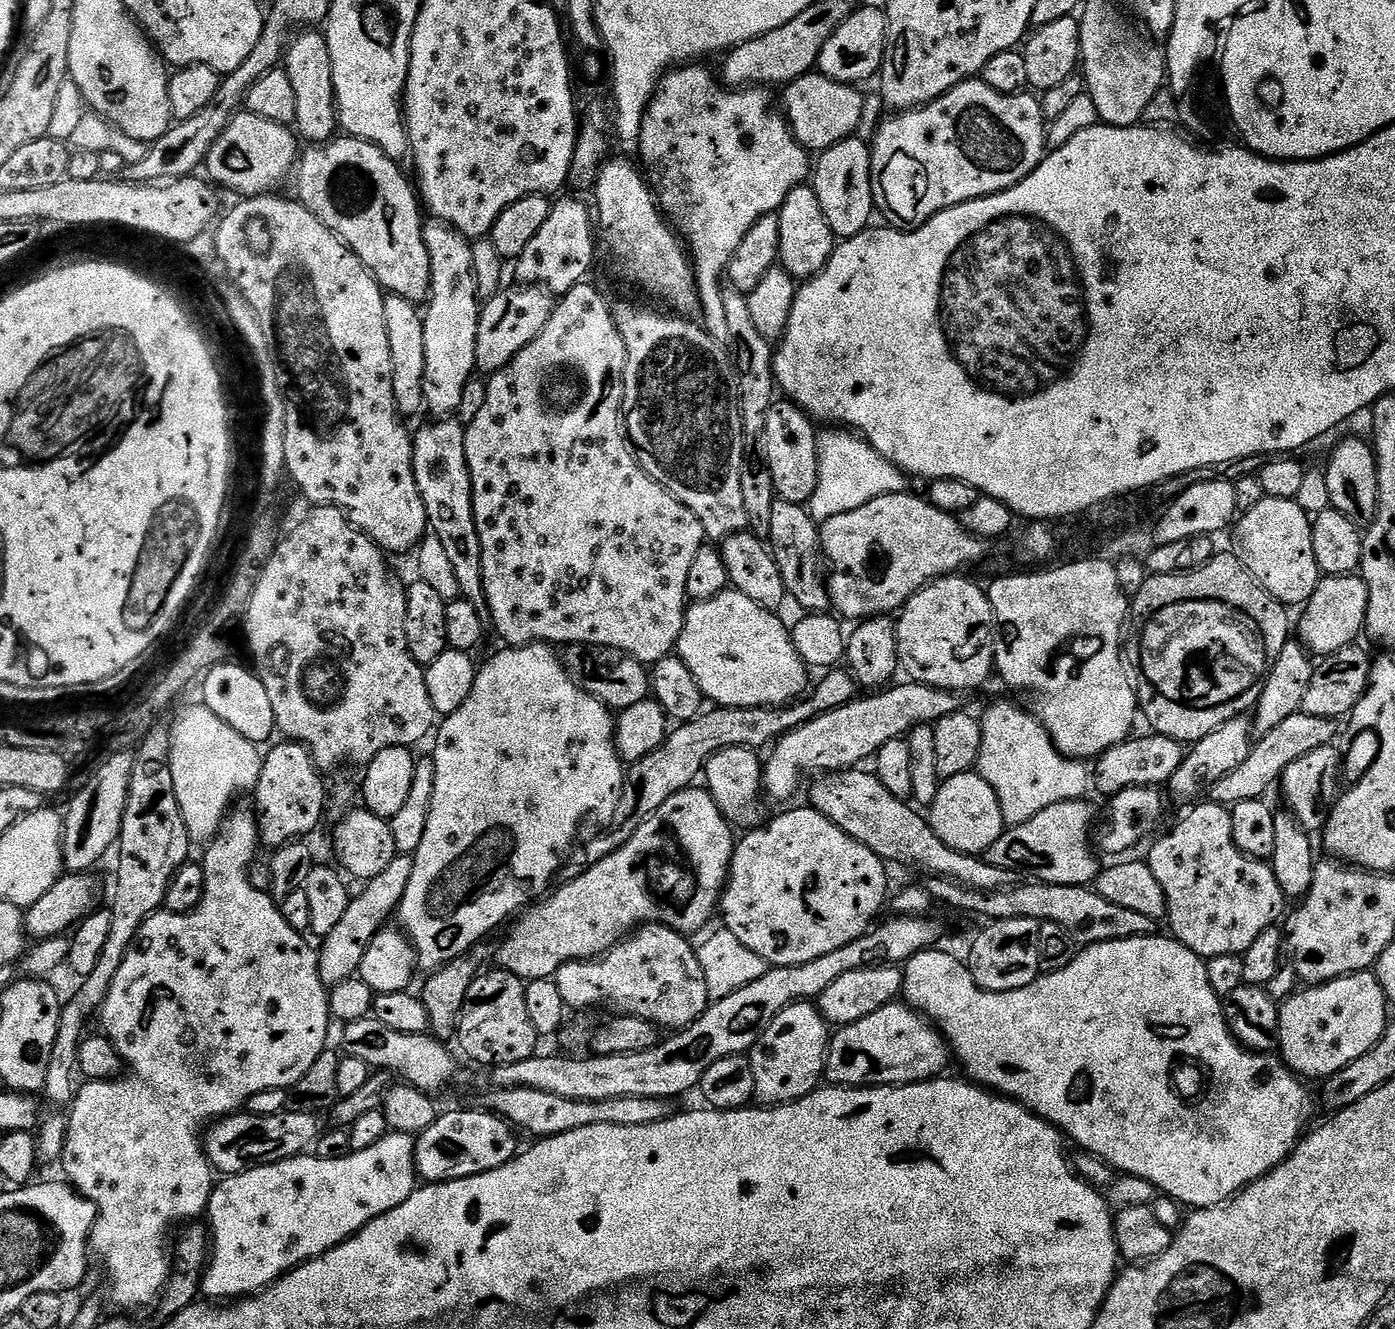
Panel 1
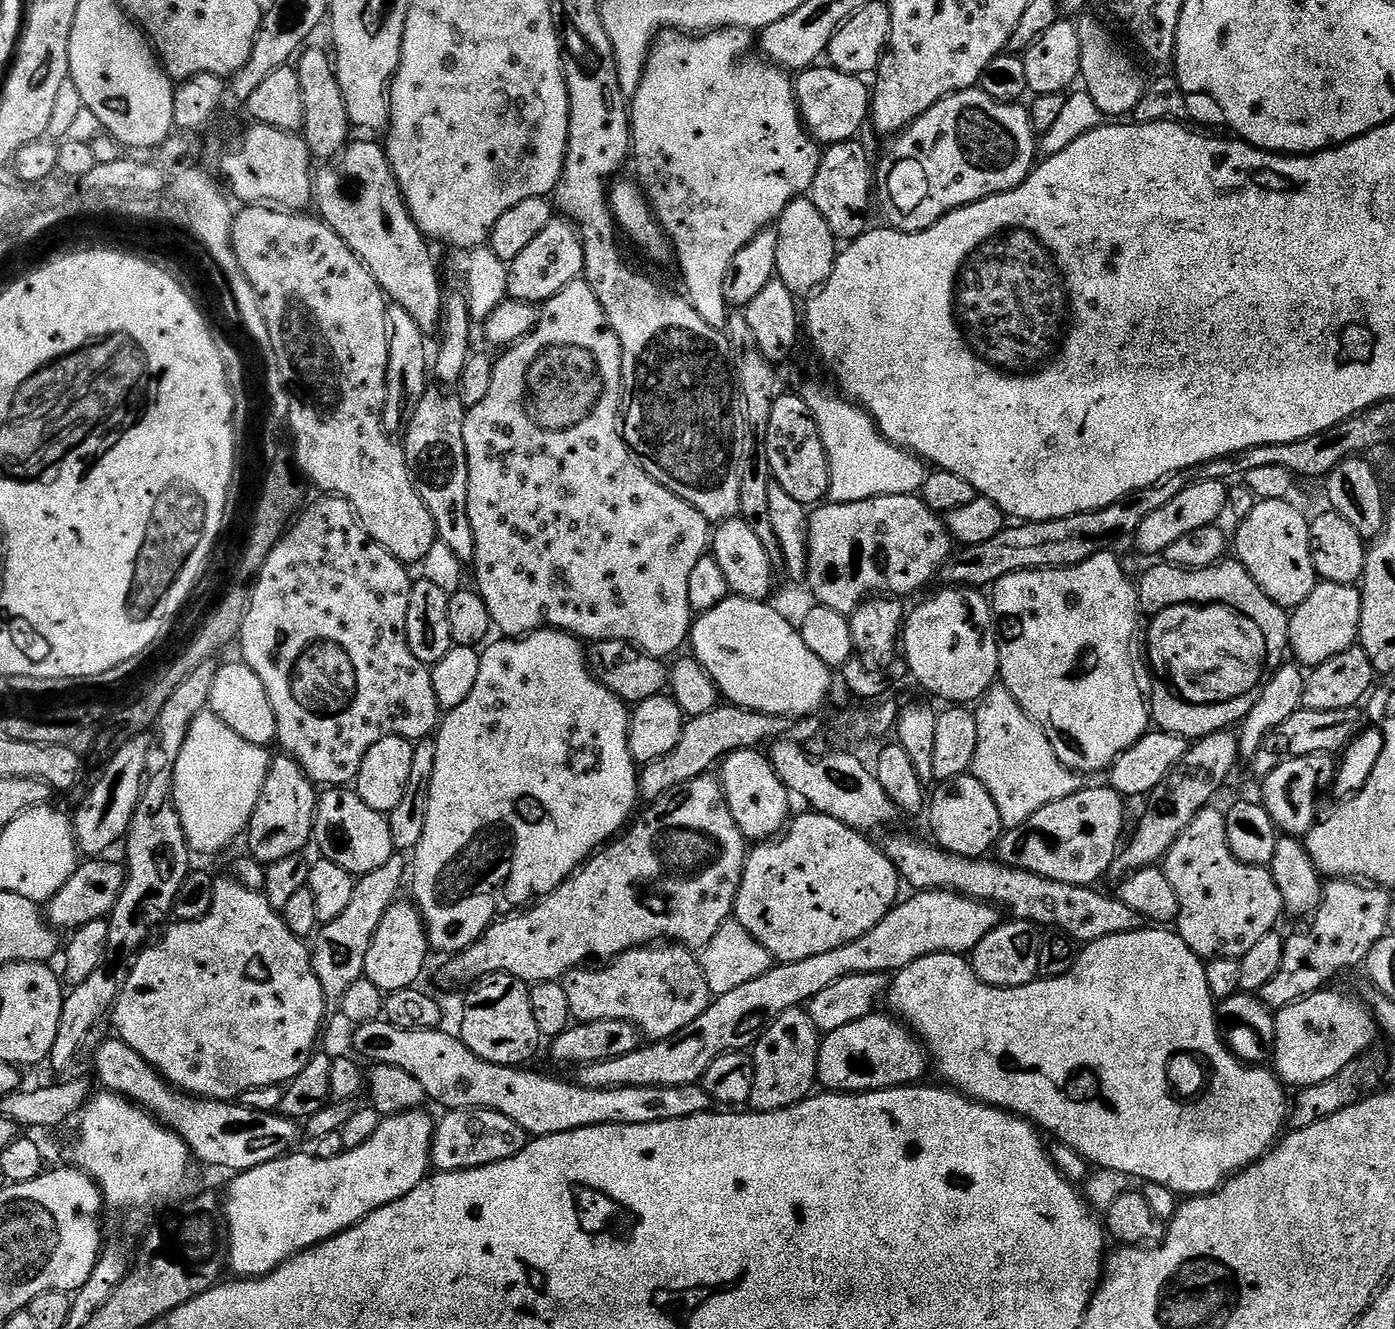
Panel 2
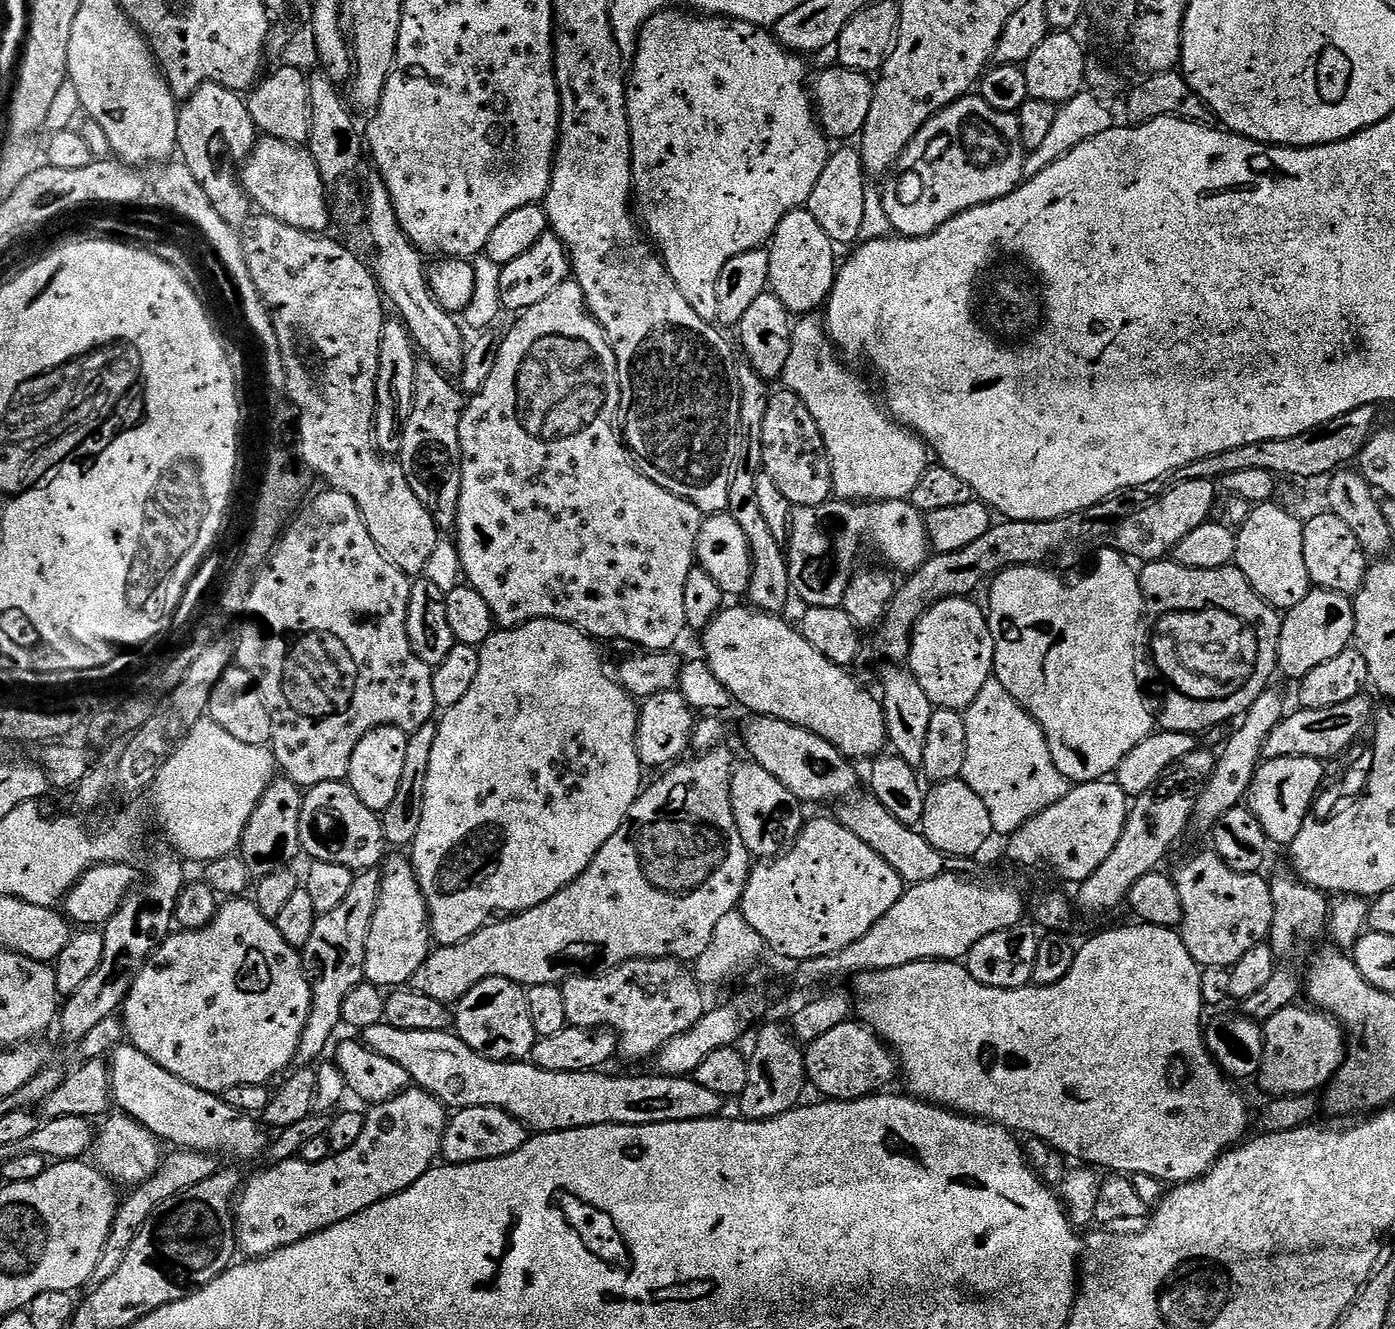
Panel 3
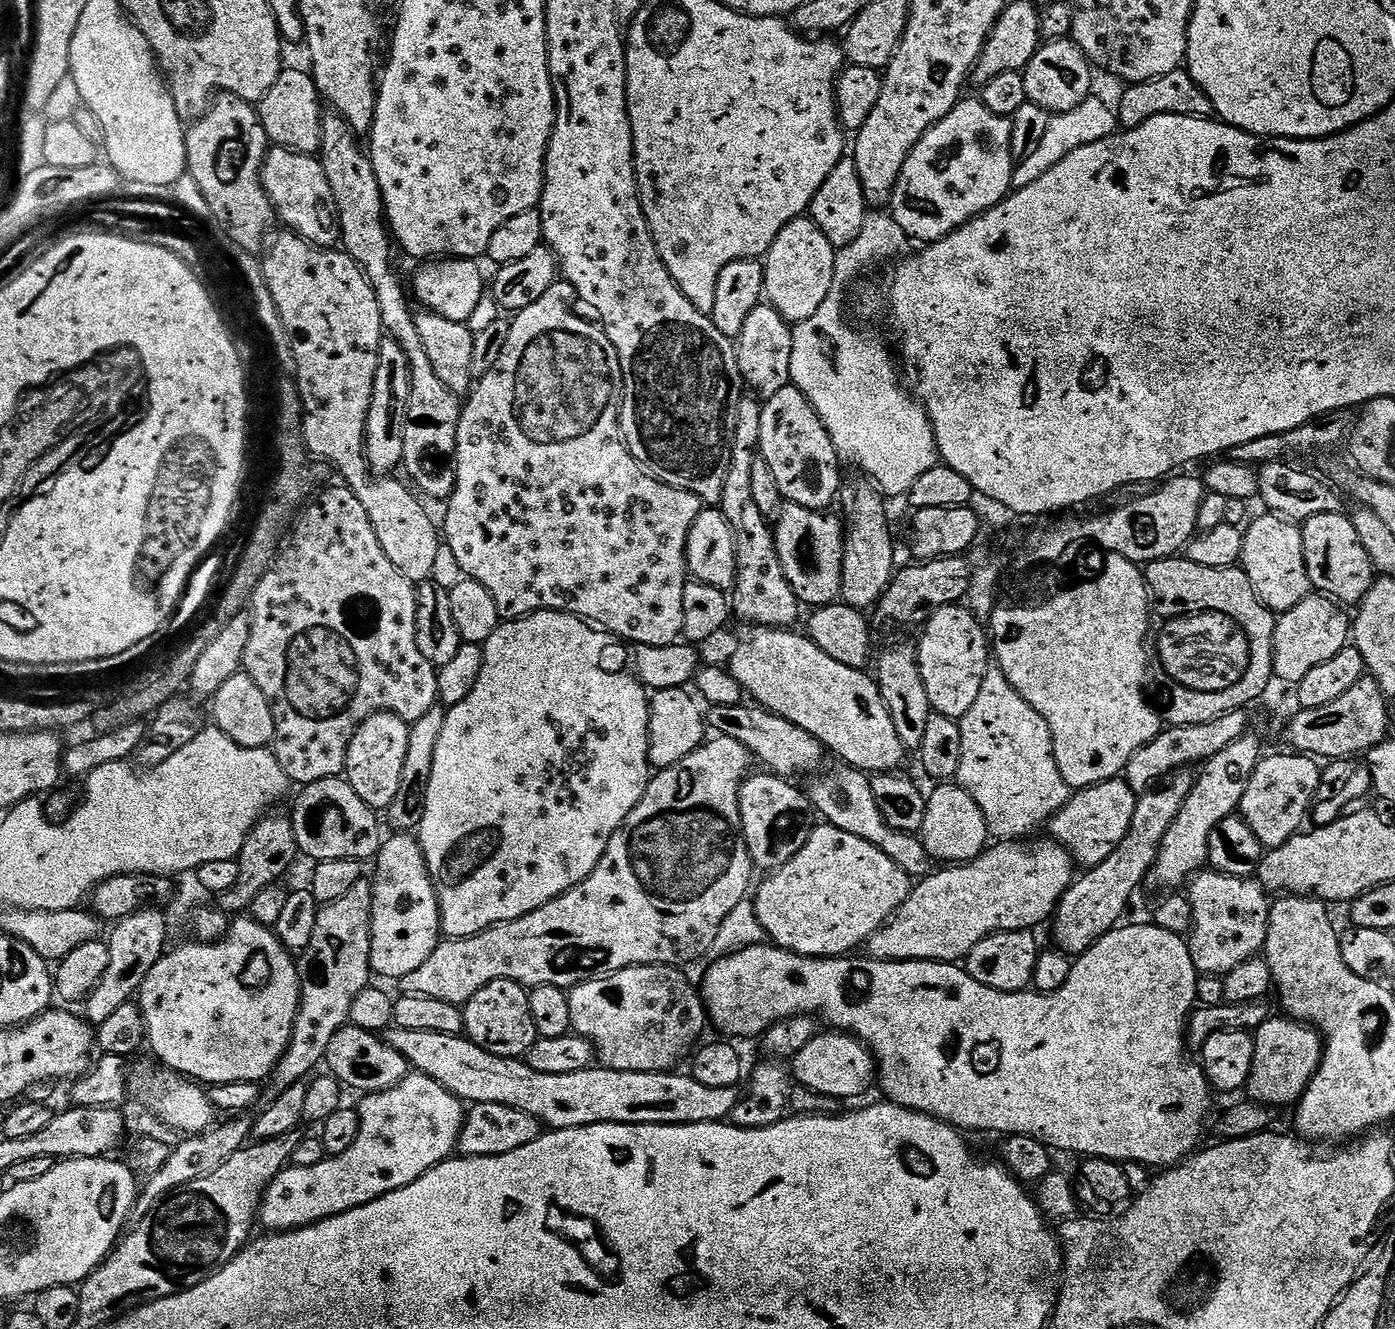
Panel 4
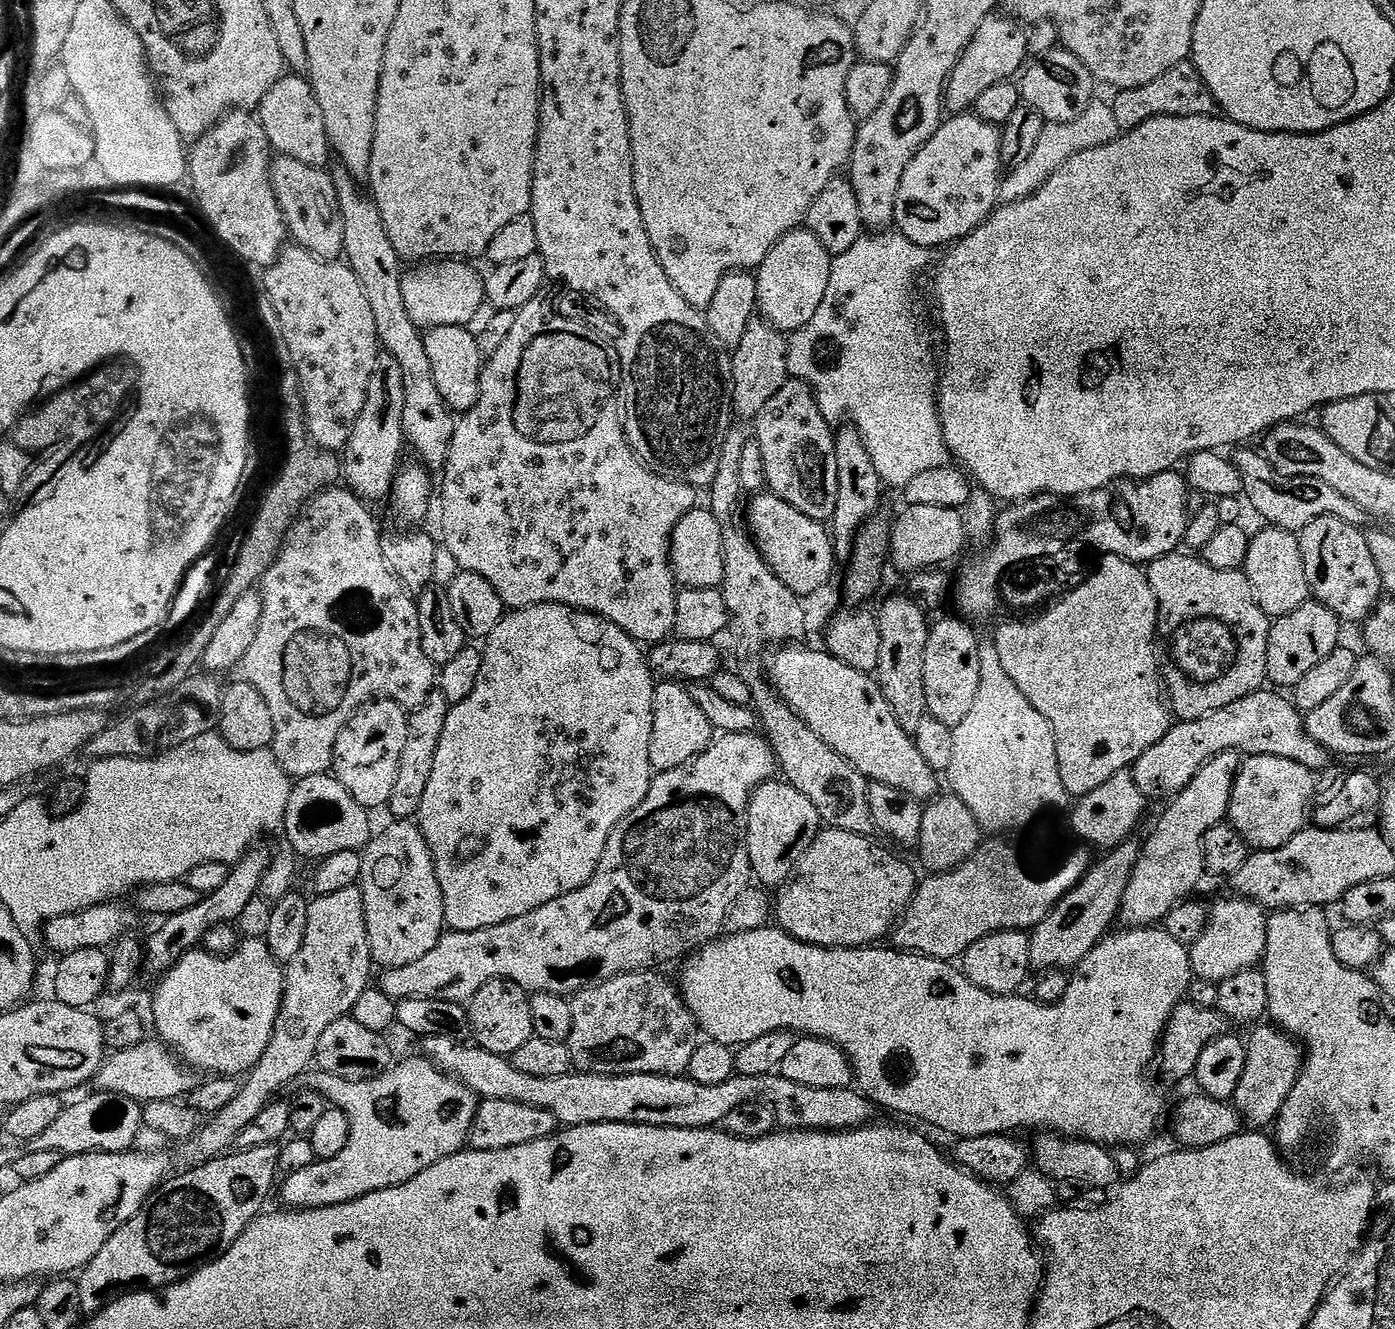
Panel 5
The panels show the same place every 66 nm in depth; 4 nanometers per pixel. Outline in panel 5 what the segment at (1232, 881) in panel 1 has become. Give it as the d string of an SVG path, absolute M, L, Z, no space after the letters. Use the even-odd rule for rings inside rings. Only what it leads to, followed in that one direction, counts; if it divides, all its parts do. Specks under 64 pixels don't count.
M1228 894L1225 900L1211 901L1206 930L1190 945L1188 957L1193 977L1221 984L1226 978L1234 978L1234 974L1242 974L1242 970L1257 967L1266 950L1268 917L1269 913L1256 901L1235 894Z

